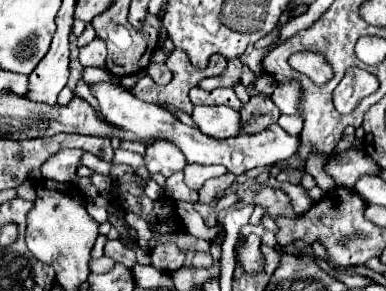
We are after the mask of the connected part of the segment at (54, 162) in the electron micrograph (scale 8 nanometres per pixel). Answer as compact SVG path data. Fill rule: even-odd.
M75 148L75 150L61 150L55 156L51 156L43 166L41 166L41 174L49 180L57 180L57 182L71 182L71 168L81 166L81 158L83 158L85 150Z

